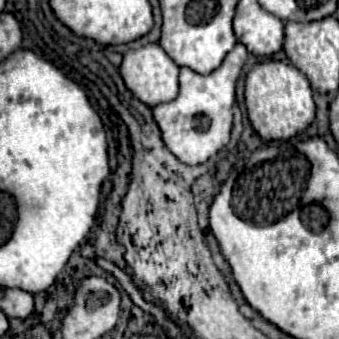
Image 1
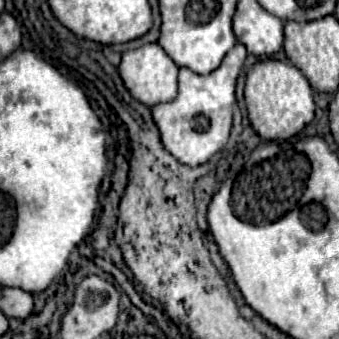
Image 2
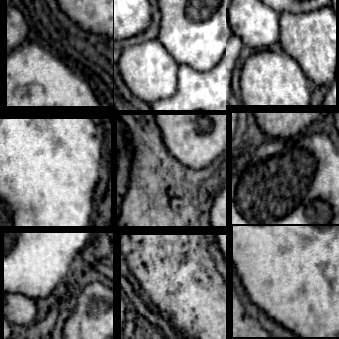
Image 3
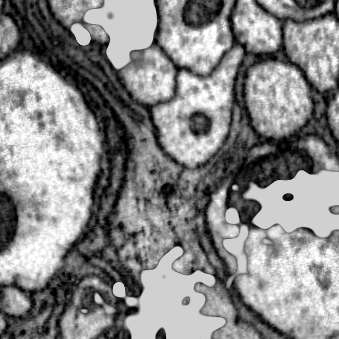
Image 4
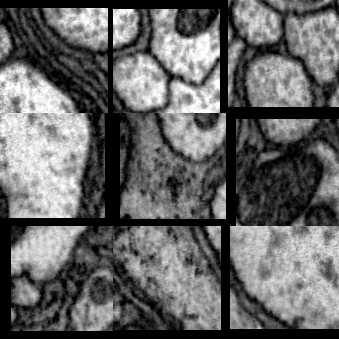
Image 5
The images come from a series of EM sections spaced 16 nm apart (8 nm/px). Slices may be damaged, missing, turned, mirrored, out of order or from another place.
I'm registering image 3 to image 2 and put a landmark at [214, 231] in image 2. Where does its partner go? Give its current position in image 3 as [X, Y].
[221, 239]

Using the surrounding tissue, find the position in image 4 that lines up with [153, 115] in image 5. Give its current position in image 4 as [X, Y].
[147, 122]

